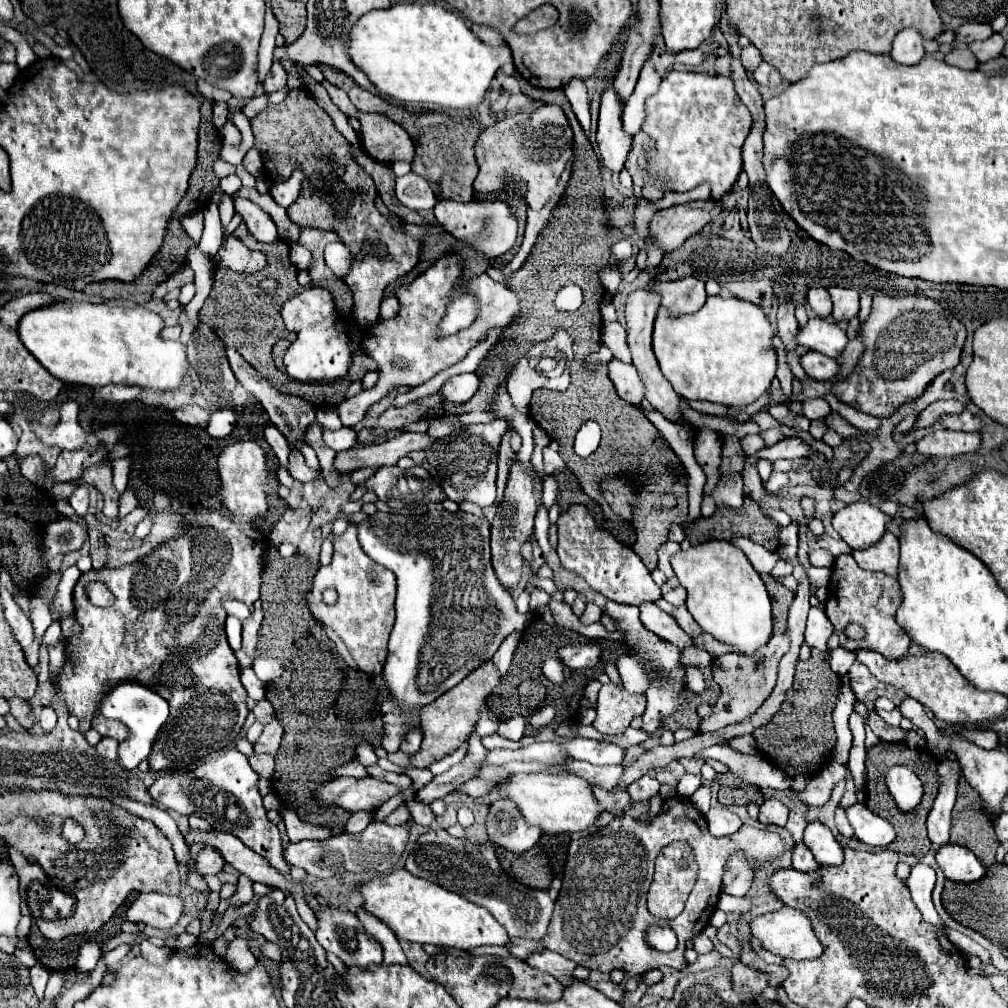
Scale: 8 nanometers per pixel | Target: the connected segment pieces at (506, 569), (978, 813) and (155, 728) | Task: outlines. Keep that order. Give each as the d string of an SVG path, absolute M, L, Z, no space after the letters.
M515 461L515 465L511 467L511 477L505 489L505 497L501 501L501 505L497 507L497 515L495 521L491 525L491 563L495 569L495 575L499 579L499 583L513 593L521 581L521 569L523 569L523 557L521 557L521 547L523 543L529 539L529 535L533 533L533 519L537 513L537 497L535 497L535 489L533 489L533 479L531 475L527 475L521 465Z
M961 779L951 821L951 843L959 843L971 849L983 861L983 865L989 867L995 859L999 841L993 831L991 819L979 809L977 799L979 795L975 793L975 789L967 783L967 779Z
M129 679L129 681L119 681L109 691L103 693L101 703L99 703L99 713L103 717L107 717L107 719L119 719L121 723L125 723L129 727L131 737L125 743L119 745L117 763L123 769L135 769L143 759L149 757L153 741L155 741L161 725L169 717L169 703L161 695L157 695L155 691L151 691L149 687L141 685L135 679Z

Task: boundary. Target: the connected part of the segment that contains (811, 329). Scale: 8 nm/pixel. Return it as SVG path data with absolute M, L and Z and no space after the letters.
M811 317L803 327L799 327L793 341L827 357L839 357L849 339L841 325L823 317Z

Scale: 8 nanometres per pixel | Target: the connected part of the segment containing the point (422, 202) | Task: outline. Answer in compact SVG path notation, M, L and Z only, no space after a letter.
M407 173L403 177L397 177L395 195L401 205L405 205L413 211L429 211L437 203L437 197L435 197L431 185L415 173Z

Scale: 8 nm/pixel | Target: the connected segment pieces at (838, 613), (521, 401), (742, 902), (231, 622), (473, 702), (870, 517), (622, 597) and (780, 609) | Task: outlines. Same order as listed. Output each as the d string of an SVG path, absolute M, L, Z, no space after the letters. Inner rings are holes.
M839 555L833 563L831 581L827 589L829 589L829 599L825 603L825 613L829 621L835 625L835 633L839 635L839 645L843 645L845 649L871 649L891 661L907 655L911 639L895 621L895 611L901 605L901 591L899 591L897 577L863 571L851 555ZM847 623L863 625L867 631L865 639L861 641L847 639L843 635Z
M535 343L525 353L525 357L521 357L521 361L515 365L515 371L507 379L508 393L513 407L519 413L527 413L529 401L531 401L531 393L535 389L539 389L539 387L567 389L567 385L569 385L569 373L563 373L559 377L547 377L547 373L543 373L539 369L539 361L543 357L543 351L545 351L545 345L543 343Z
M721 893L717 907L723 909L723 911L727 911L727 913L747 913L753 905L745 897L731 897L727 893Z
M227 617L227 621L225 621L225 633L227 633L231 649L239 651L241 649L241 621L237 617Z
M485 661L475 671L471 671L471 675L467 675L459 685L455 685L453 689L443 693L431 705L423 707L419 715L421 715L421 727L425 731L425 737L423 737L421 749L415 755L411 755L413 767L425 769L431 763L435 763L435 761L443 759L445 755L451 755L455 749L459 749L459 745L465 739L469 739L469 735L475 731L477 719L481 715L481 707L485 705L485 699L499 683L501 683L501 675L499 675L497 667L493 665L493 661Z
M857 501L857 503L851 503L851 505L843 507L841 511L837 511L833 515L831 525L851 549L867 549L869 545L879 541L879 537L885 533L885 523L889 523L889 521L891 521L891 517L885 515L879 507L869 505L865 501Z
M571 505L567 511L563 511L559 515L557 527L557 555L561 567L583 577L591 589L599 591L611 601L627 605L641 605L643 601L657 601L661 597L659 585L655 585L649 569L639 559L639 555L633 549L621 545L609 531L599 527L585 505Z
M763 573L761 579L763 579L763 583L765 583L767 591L769 591L769 597L773 601L773 625L775 625L775 629L783 629L785 623L787 623L787 609L789 609L789 605L793 601L795 593L789 591L787 587L779 585L769 573L767 575Z

